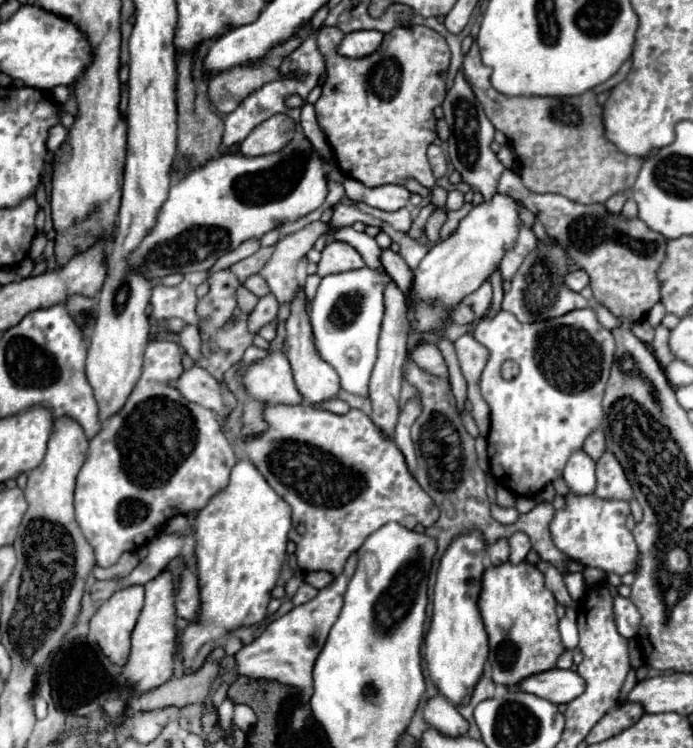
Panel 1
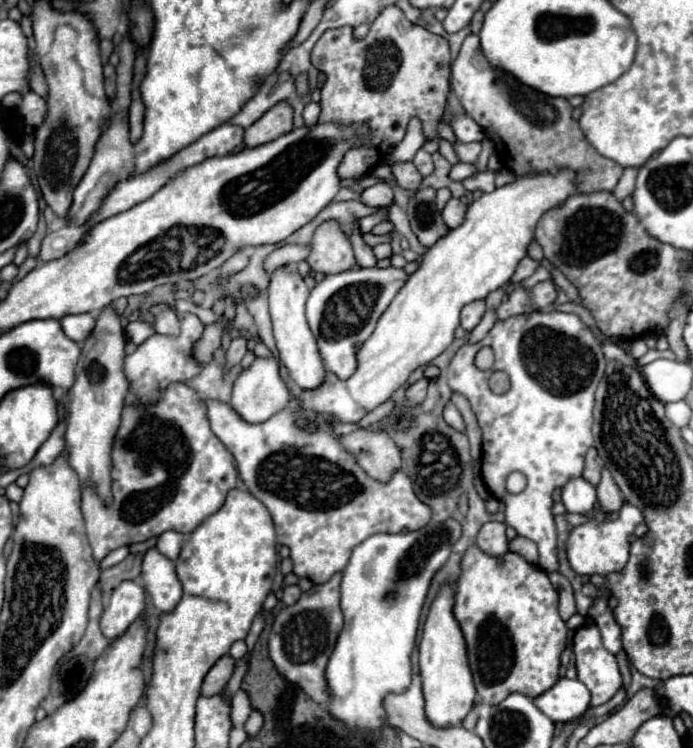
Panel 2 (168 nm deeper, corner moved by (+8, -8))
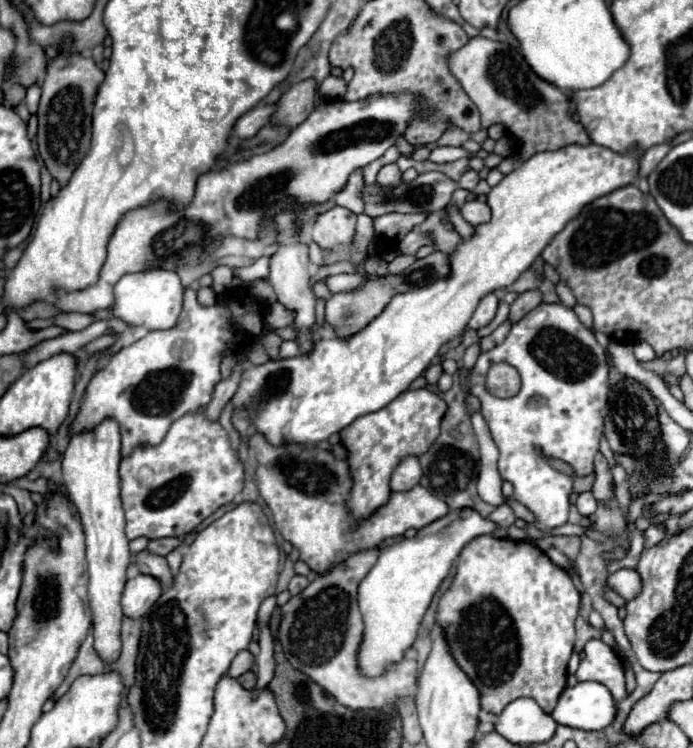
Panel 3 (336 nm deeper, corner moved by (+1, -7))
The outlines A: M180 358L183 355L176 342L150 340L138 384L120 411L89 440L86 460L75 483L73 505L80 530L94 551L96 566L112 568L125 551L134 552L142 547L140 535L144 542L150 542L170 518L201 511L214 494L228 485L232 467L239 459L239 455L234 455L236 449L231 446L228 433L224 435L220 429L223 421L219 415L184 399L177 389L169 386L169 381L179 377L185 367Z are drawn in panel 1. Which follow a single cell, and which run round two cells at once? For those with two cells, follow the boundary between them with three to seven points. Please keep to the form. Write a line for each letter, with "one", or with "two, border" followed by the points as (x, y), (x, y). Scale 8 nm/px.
A: one

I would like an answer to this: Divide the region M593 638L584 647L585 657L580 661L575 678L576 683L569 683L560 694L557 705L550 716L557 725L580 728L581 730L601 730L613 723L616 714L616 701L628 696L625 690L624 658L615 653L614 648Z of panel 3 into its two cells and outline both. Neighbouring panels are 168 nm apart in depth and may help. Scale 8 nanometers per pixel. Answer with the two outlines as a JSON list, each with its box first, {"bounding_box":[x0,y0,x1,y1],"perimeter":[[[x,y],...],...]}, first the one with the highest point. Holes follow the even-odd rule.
[{"bounding_box":[575,638,628,701],"perimeter":[[[597,638],[587,641],[585,657],[580,661],[575,678],[577,681],[600,682],[609,689],[613,699],[620,701],[628,696],[624,676],[626,662],[603,641]]]},{"bounding_box":[550,681,616,730],"perimeter":[[[595,681],[569,683],[550,716],[557,725],[601,730],[613,723],[616,700],[606,686]]]}]

